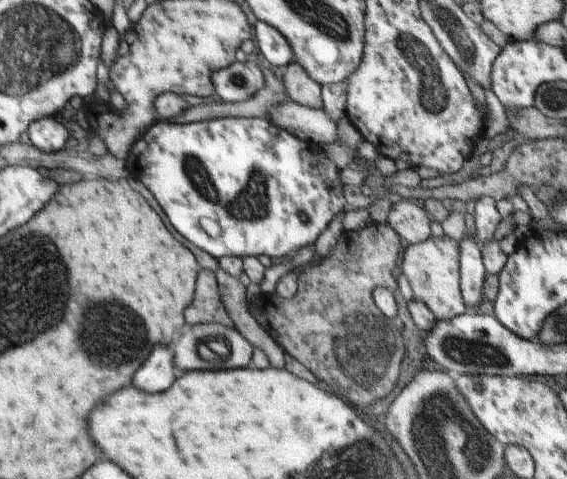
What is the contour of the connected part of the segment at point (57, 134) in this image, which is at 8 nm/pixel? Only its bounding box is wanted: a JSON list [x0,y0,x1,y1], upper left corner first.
[29,116,70,153]

